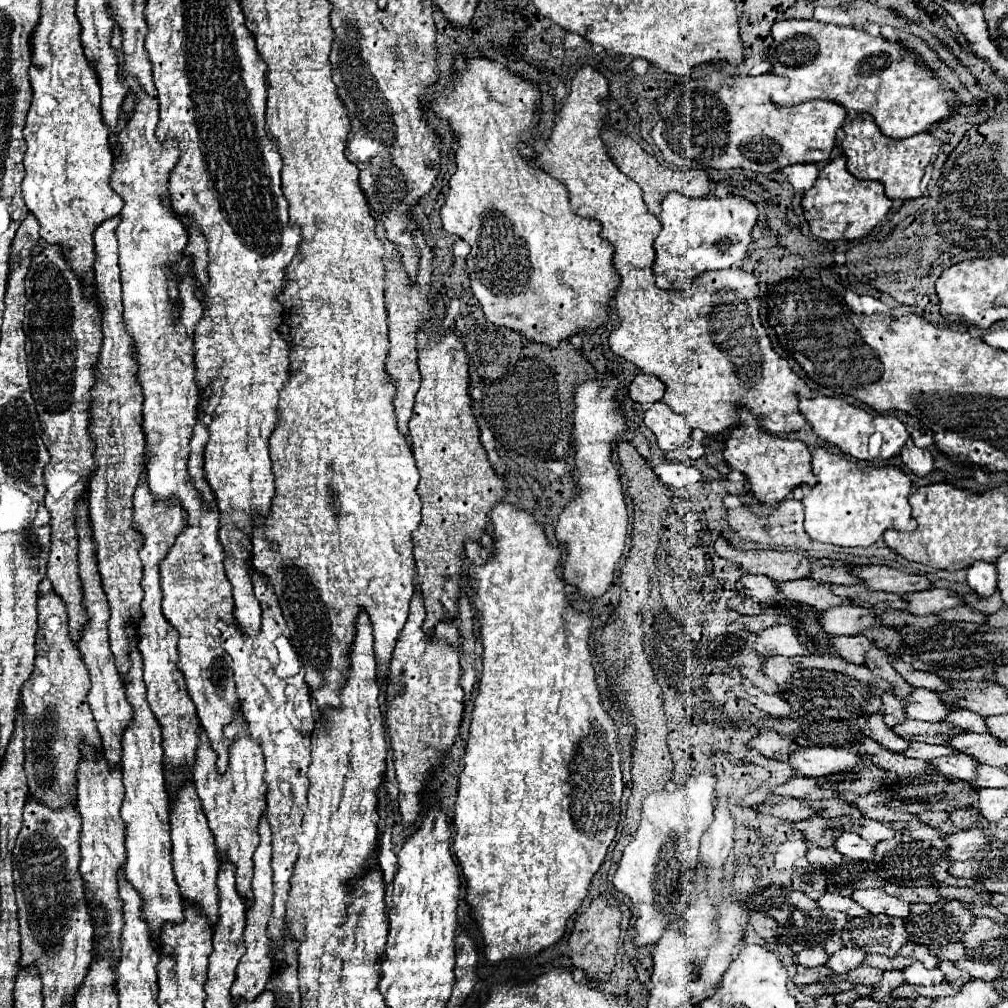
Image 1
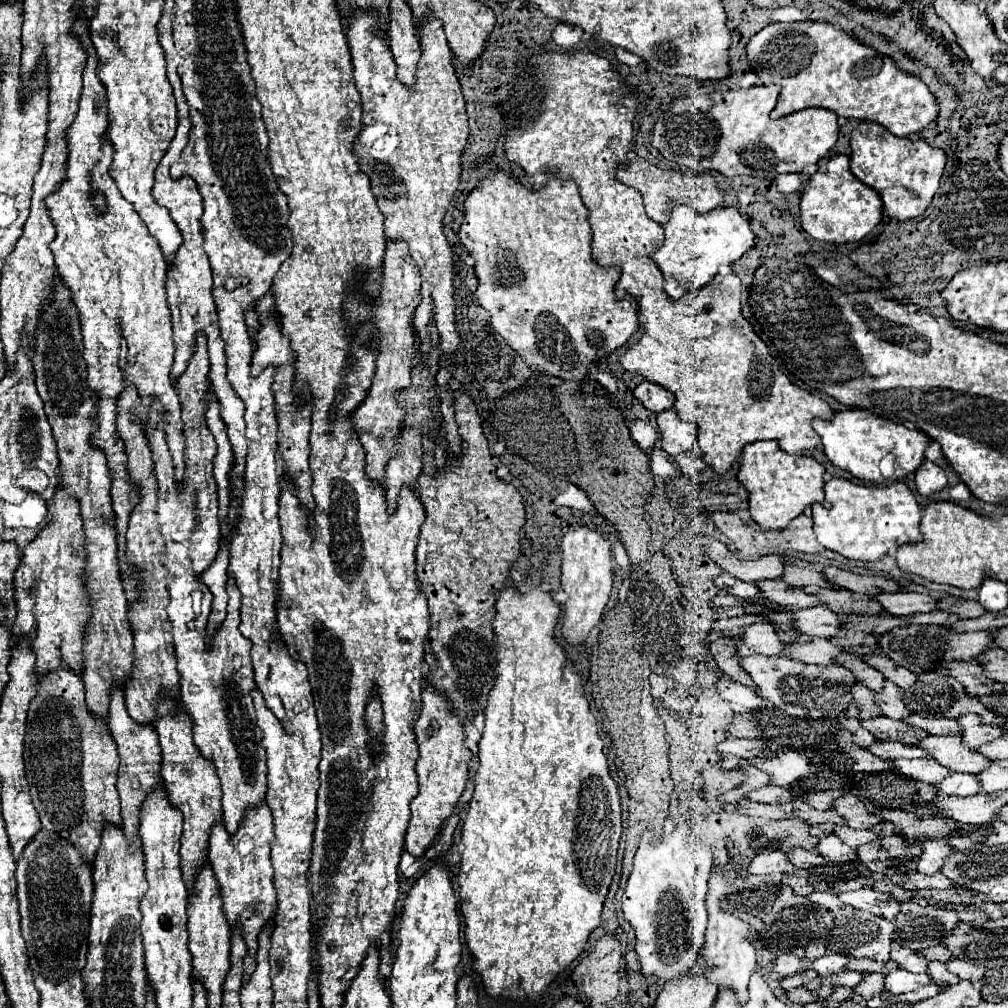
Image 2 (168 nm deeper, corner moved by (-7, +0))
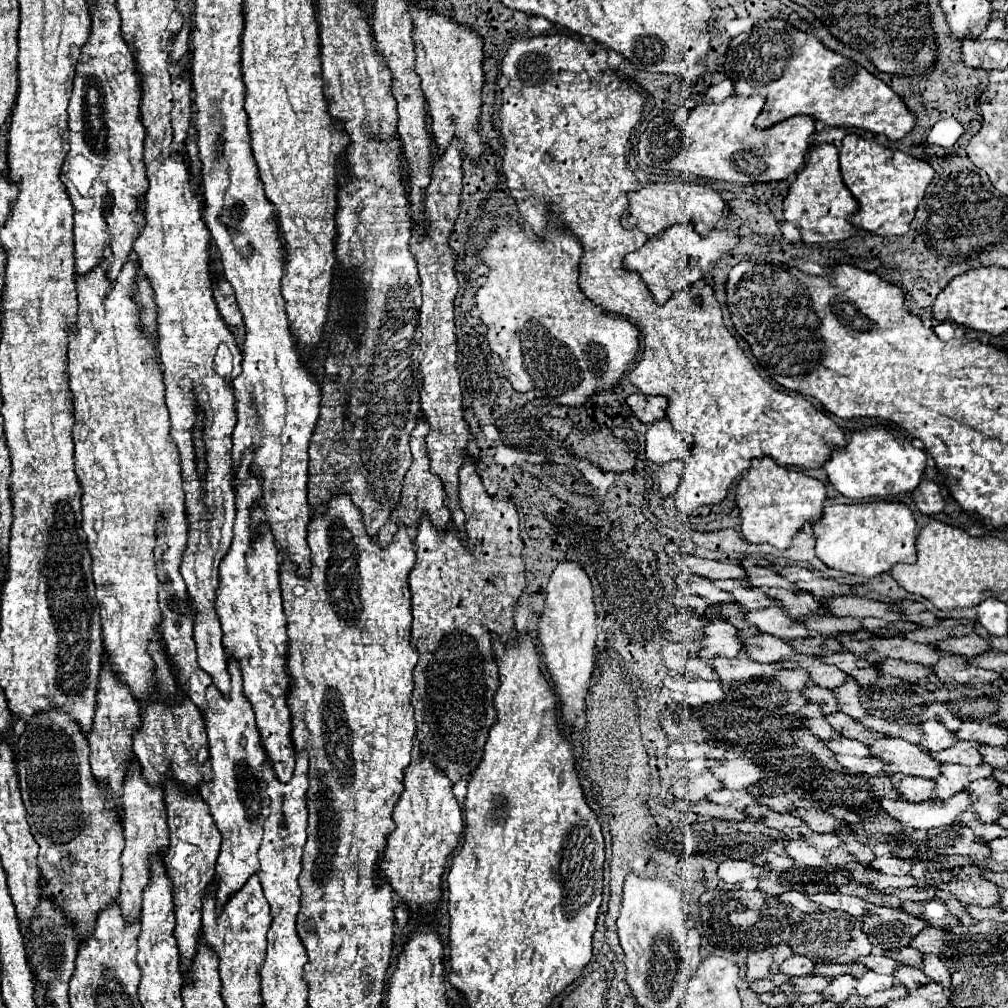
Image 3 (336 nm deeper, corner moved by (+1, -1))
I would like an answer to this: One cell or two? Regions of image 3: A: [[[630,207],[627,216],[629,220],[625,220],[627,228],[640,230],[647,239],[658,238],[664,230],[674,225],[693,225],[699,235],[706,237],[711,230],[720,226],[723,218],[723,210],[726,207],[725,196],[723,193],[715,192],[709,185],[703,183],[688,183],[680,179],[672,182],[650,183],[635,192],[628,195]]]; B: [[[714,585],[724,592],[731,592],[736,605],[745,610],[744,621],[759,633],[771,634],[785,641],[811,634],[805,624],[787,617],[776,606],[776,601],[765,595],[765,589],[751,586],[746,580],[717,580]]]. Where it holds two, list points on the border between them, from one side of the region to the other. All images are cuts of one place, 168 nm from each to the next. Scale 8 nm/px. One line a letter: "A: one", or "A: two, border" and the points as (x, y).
A: one
B: two, border (775, 605), (760, 608), (745, 610)

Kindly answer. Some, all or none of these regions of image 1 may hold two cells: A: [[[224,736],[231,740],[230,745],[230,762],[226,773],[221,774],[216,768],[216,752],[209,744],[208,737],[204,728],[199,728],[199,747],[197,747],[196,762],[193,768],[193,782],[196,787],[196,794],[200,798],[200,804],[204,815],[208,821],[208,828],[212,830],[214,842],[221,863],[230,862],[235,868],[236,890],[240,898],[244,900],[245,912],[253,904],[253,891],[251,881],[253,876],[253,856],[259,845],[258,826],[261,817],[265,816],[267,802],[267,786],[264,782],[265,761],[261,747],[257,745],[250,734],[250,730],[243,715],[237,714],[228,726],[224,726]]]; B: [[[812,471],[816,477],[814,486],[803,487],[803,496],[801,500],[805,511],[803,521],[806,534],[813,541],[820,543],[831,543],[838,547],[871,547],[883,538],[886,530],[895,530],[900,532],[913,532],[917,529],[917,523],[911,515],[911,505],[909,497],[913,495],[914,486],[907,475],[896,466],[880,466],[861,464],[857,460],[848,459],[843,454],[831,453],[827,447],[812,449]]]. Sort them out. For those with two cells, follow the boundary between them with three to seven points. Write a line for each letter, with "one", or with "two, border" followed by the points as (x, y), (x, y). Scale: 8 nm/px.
A: one
B: one

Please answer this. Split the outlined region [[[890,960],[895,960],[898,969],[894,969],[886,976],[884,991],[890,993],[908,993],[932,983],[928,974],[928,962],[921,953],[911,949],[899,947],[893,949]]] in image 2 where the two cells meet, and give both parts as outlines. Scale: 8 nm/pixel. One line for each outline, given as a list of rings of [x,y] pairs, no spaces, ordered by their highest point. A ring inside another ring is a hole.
[[[899,947],[899,949],[893,949],[890,954],[890,960],[895,960],[898,968],[907,969],[915,973],[928,972],[928,962],[925,957],[922,957],[921,953],[913,952],[911,949]]]
[[[898,968],[886,976],[884,991],[896,994],[908,993],[930,983],[932,983],[932,980],[928,972],[919,974],[907,971],[904,968]]]

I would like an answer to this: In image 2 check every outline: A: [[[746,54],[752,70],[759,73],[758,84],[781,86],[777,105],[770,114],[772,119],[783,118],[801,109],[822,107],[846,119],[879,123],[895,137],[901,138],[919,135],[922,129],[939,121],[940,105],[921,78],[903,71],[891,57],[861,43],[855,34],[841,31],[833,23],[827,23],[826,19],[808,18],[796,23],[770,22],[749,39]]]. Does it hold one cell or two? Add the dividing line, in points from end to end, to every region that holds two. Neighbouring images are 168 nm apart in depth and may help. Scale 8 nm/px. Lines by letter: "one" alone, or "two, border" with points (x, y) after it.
A: one

